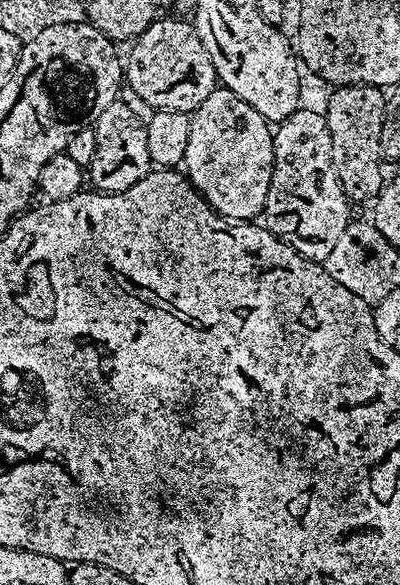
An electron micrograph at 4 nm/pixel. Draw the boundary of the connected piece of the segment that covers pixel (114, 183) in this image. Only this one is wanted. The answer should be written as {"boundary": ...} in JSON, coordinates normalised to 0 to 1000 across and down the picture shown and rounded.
{"boundary":[[[288,171],[253,193],[233,214],[243,229],[243,263],[233,263],[233,277],[223,289],[223,315],[235,326],[275,332],[323,325],[368,296],[383,282],[373,270],[368,248],[368,215],[343,205],[340,197],[305,173]]]}

